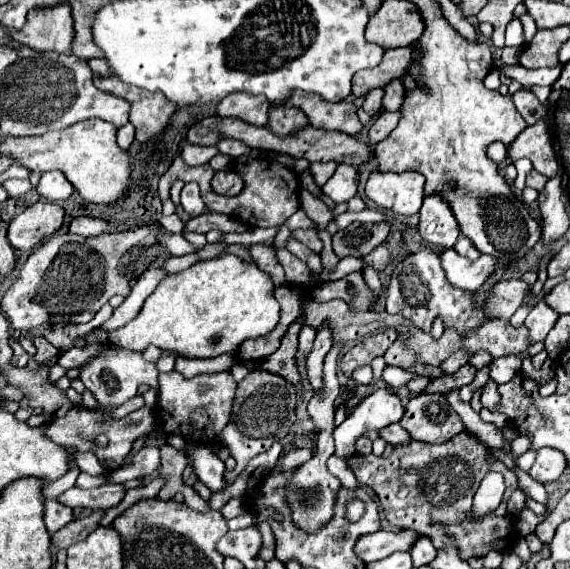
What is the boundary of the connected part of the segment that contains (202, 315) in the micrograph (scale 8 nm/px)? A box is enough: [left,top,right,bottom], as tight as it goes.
[109,254,279,358]

